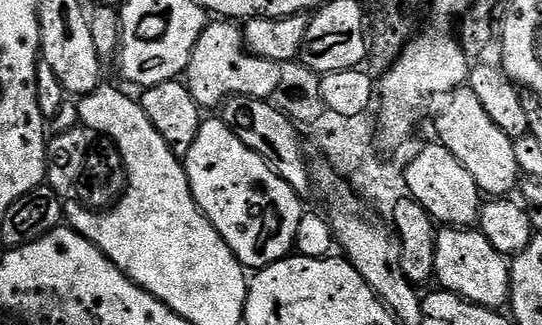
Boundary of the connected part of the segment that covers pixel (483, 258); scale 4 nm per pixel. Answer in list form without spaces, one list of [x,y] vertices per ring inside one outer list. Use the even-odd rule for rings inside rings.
[[[447,226],[435,238],[435,275],[442,287],[449,292],[464,296],[483,308],[502,309],[511,294],[511,269],[500,252],[489,246],[489,238],[470,227]]]

